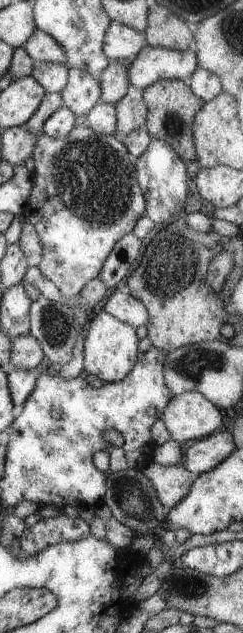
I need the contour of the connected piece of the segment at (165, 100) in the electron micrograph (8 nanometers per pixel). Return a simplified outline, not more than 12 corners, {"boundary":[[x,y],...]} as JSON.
{"boundary":[[179,79],[145,87],[145,126],[188,163],[205,101]]}

